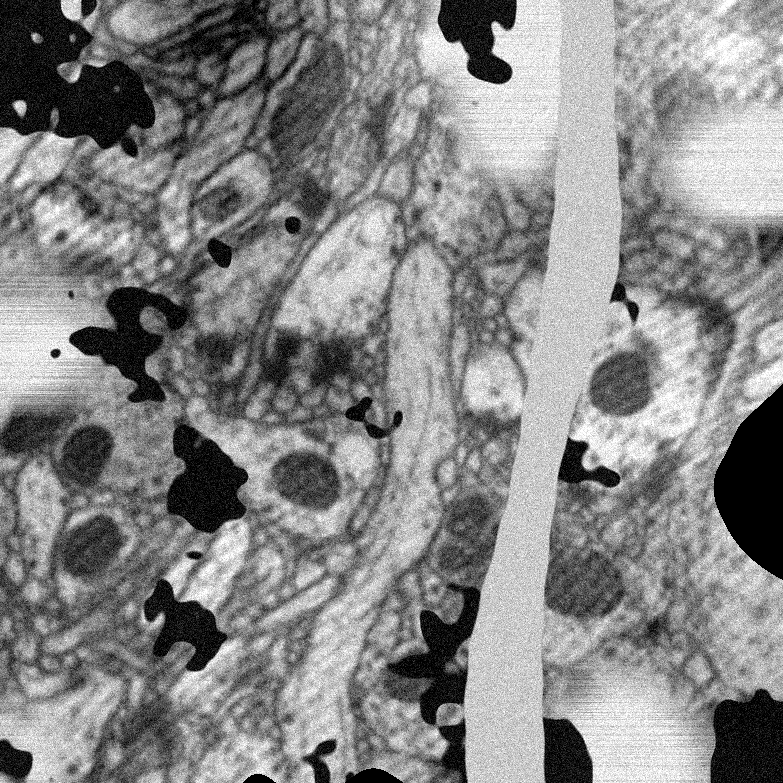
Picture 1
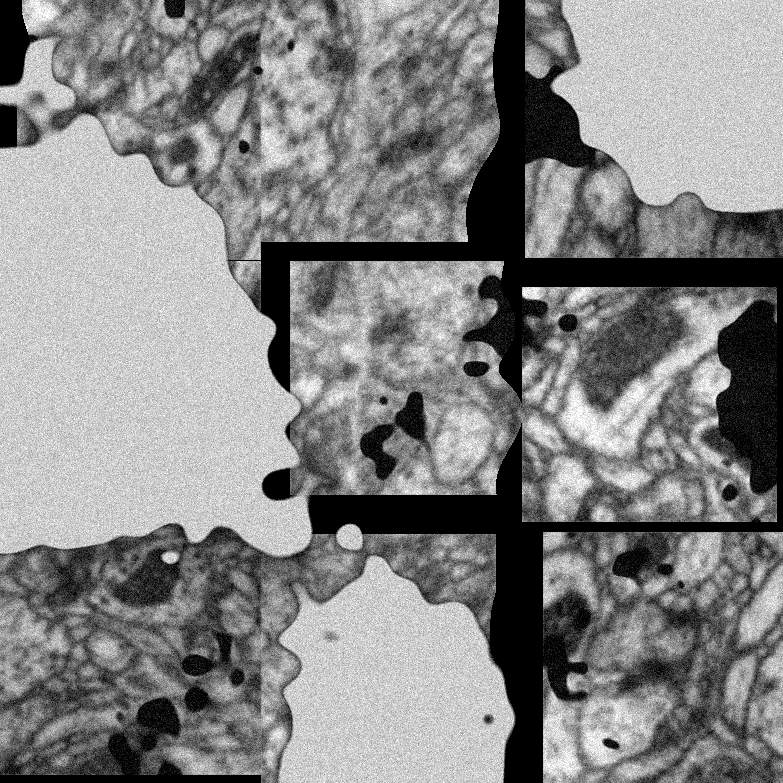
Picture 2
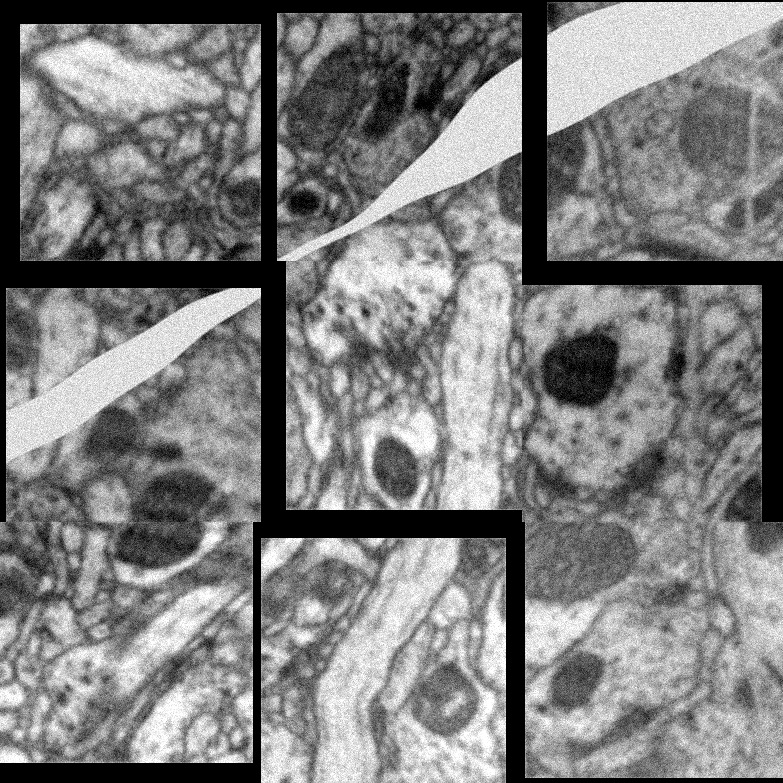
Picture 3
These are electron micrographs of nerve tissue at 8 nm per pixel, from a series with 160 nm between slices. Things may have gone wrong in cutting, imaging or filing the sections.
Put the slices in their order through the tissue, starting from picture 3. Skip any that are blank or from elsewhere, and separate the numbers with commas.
3, 1, 2

